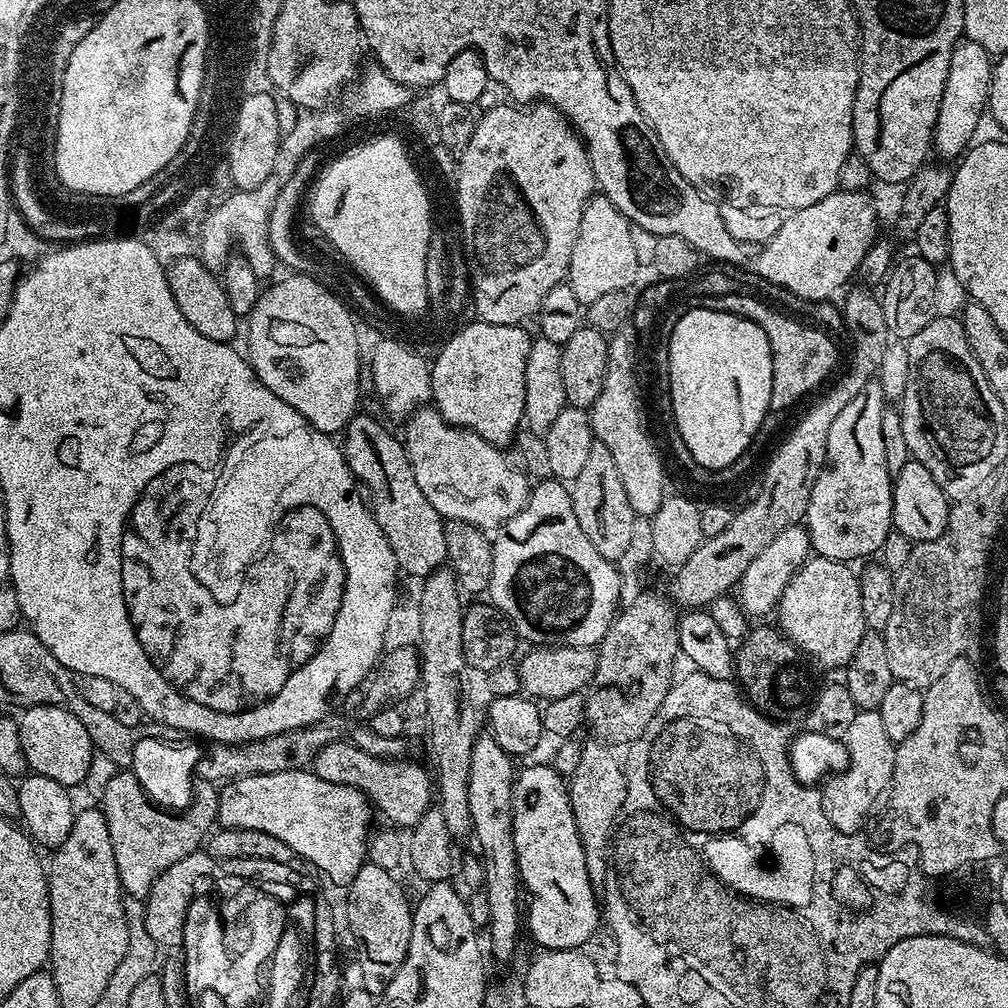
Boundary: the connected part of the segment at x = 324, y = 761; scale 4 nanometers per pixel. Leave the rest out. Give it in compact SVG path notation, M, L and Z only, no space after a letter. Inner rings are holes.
M347 739L330 742L318 750L310 763L311 771L326 782L354 786L372 801L389 825L411 830L434 804L434 780L429 769L415 764L411 758L384 759L368 754Z

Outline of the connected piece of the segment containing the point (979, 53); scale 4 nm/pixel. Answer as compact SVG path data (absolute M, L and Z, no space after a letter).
M964 38L954 46L954 54L950 54L950 74L946 74L946 90L942 90L942 106L938 106L938 122L932 135L935 155L955 161L973 143L972 135L975 134L980 119L986 116L993 67L993 57L982 50L978 42Z

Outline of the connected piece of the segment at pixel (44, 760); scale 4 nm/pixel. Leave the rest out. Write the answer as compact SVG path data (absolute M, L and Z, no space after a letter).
M39 704L23 709L19 713L18 723L22 750L26 754L29 769L35 775L54 778L54 782L64 785L67 789L84 783L87 771L90 770L94 749L90 734L86 734L82 722L78 722L78 718L74 718L69 709Z

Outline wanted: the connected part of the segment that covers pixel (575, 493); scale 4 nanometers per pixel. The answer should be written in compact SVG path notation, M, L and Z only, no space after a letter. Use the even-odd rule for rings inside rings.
M593 439L590 455L578 478L570 481L574 518L578 518L578 526L582 526L582 534L594 542L594 550L602 554L602 558L618 562L629 547L630 534L637 515L630 506L630 498L626 498L626 486L622 486L622 474L618 474L618 465L610 450L602 446L602 442Z

